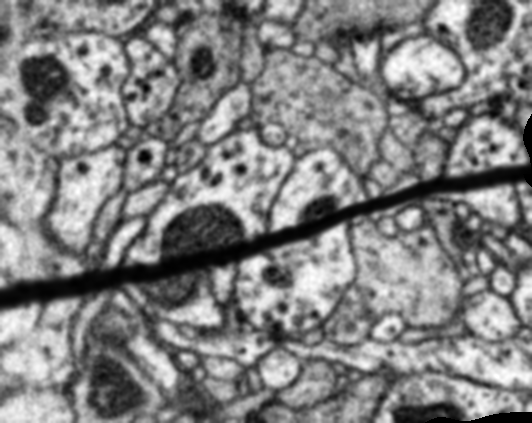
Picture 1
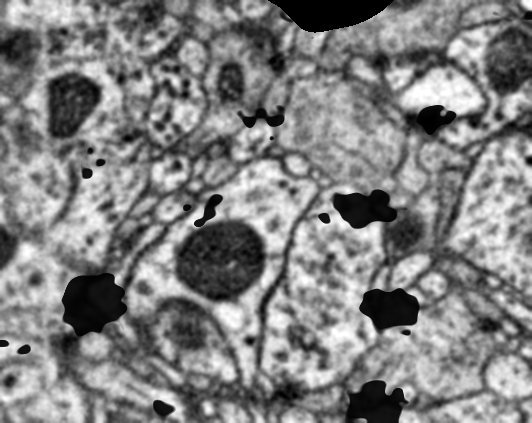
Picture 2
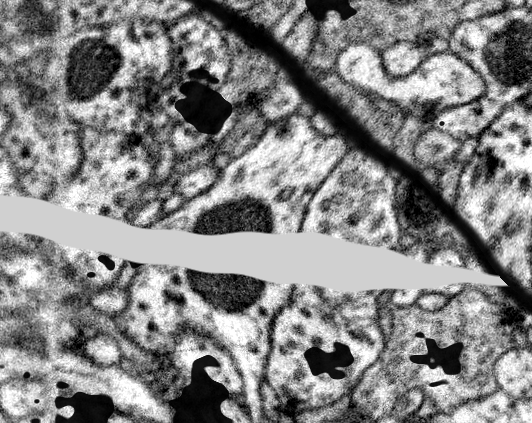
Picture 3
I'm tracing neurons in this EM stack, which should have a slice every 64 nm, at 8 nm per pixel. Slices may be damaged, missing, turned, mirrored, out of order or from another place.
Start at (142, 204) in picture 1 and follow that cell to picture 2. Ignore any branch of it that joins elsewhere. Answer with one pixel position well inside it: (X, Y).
(178, 205)

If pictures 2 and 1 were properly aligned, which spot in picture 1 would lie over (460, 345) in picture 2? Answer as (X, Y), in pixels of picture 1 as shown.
(438, 281)

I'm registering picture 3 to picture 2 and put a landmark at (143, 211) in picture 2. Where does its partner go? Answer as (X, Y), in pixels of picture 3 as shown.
(157, 187)

